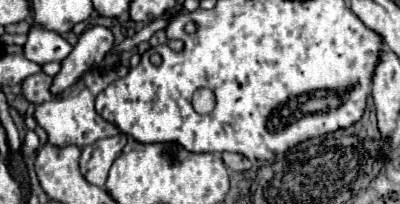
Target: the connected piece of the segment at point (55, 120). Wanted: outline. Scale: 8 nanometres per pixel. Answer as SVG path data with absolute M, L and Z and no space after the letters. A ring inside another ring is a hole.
M100 70L88 72L88 74L82 76L72 88L68 88L68 90L62 92L60 96L46 94L46 96L40 96L40 98L38 98L38 80L34 80L34 78L38 78L38 76L46 76L46 74L40 72L40 74L30 76L32 80L26 78L26 80L22 82L22 88L24 88L24 94L26 94L32 102L36 102L34 118L36 118L36 122L46 130L50 144L54 144L54 146L76 144L76 146L84 148L84 146L88 146L88 144L94 144L94 142L100 140L100 138L118 134L118 130L116 130L110 122L104 122L104 120L96 114L96 110L94 110L94 100L96 100L96 96L98 96L104 88L108 88L108 84L112 84L112 82L116 82L116 80L120 78L120 70L108 72L106 78L102 76ZM104 126L106 126L106 128L104 128ZM104 132L106 132L106 136L104 136Z

